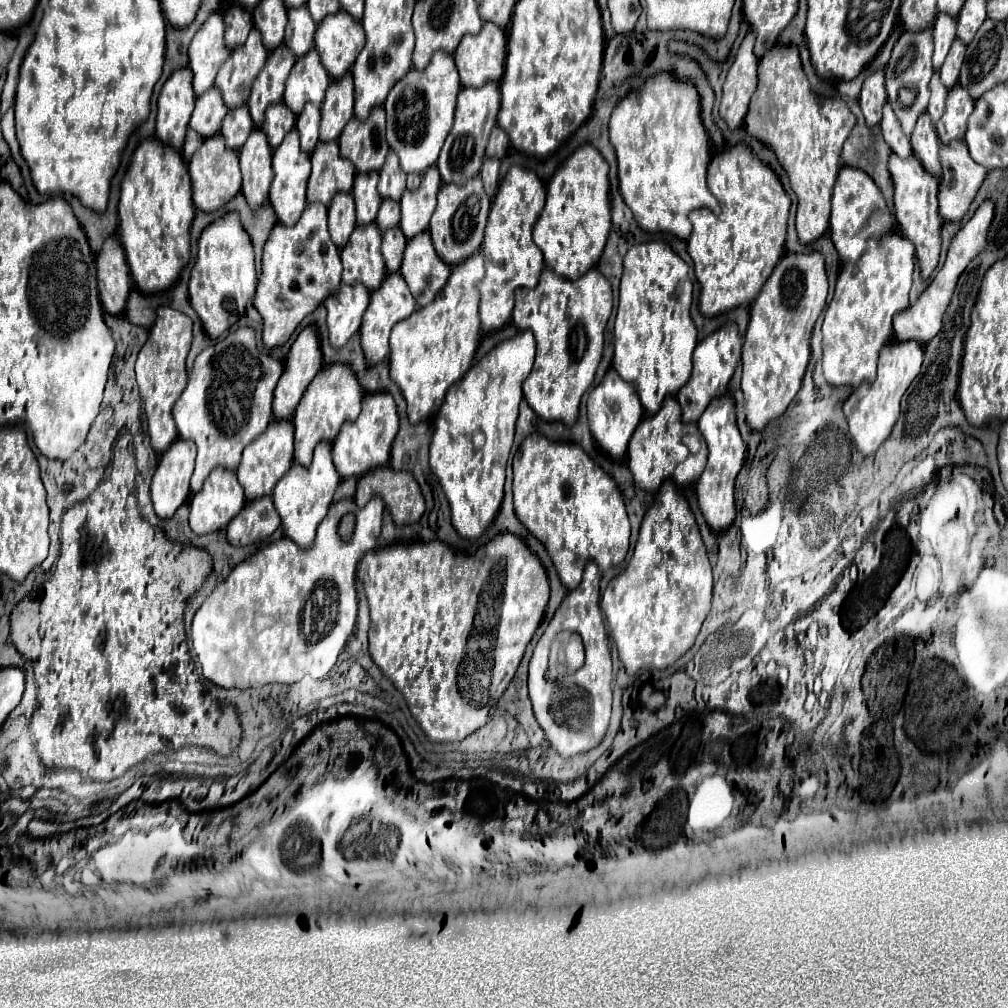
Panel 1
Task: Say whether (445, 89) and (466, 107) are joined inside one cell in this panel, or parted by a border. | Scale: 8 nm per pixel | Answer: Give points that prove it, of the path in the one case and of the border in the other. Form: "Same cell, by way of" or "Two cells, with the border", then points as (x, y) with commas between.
Two cells, with the border (436, 165), (437, 158), (439, 157), (445, 138), (447, 137), (447, 134), (449, 134), (452, 128), (452, 123), (454, 122), (456, 99), (462, 87)

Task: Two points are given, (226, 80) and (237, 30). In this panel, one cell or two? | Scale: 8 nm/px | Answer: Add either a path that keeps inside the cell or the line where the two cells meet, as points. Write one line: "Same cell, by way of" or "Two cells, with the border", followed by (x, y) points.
Two cells, with the border (230, 51), (234, 50), (236, 47), (242, 46), (247, 41), (248, 35), (251, 33), (251, 30), (254, 29)

